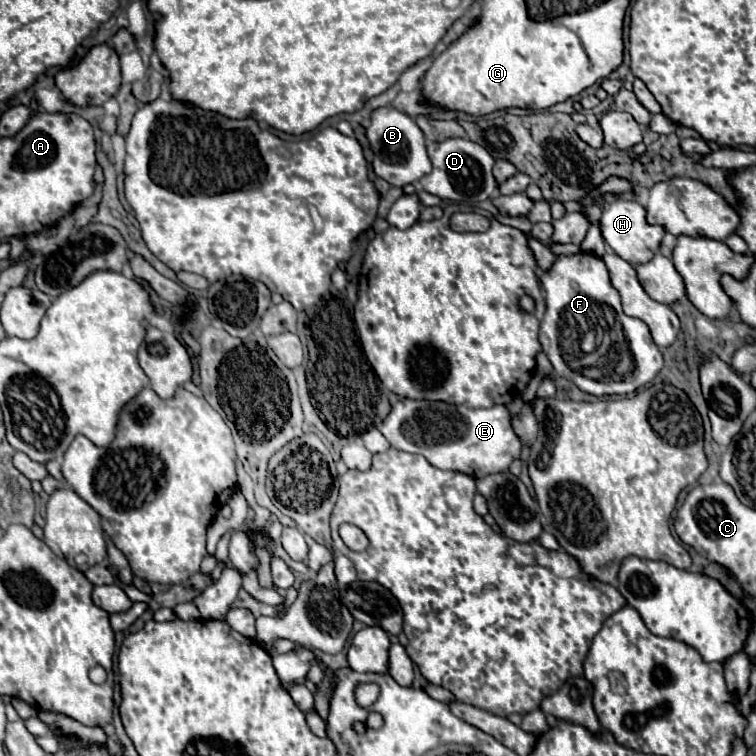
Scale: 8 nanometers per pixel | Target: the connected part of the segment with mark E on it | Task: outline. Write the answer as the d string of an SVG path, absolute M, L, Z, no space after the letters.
M405 398L391 406L389 416L381 424L381 434L397 450L421 454L435 468L463 472L475 480L509 470L521 456L521 440L513 430L511 414L505 406L465 408Z

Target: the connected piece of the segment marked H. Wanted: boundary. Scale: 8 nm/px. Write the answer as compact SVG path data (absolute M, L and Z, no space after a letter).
M615 200L609 202L603 208L601 220L599 220L599 228L601 228L601 236L605 238L607 246L613 248L613 252L627 260L629 264L645 264L653 258L655 252L659 252L659 242L665 236L665 230L661 226L649 226L645 222L645 208L641 204L637 204L635 200Z

